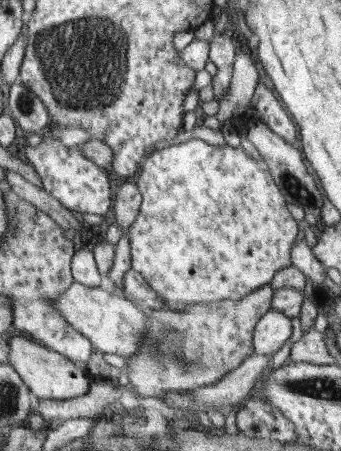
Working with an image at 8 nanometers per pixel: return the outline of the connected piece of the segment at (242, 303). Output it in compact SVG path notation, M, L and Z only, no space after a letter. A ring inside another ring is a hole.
M268 284L266 286L260 287L258 290L254 290L251 294L245 295L242 299L226 299L223 302L200 302L197 303L195 306L187 307L184 311L176 311L174 309L169 309L167 311L161 311L159 309L149 311L148 309L145 309L150 314L150 325L148 329L146 329L146 336L143 336L140 349L136 351L136 353L134 353L132 357L129 357L127 359L127 363L129 364L129 371L125 371L126 373L128 373L127 375L129 377L130 384L132 384L132 386L134 387L135 394L141 398L160 398L161 396L166 395L169 391L181 391L191 394L191 391L199 390L199 387L210 386L211 383L218 382L224 374L228 374L232 370L236 369L240 365L240 363L242 363L246 358L255 353L255 327L259 323L259 319L262 318L263 315L271 309L273 291L274 288L272 288L270 284Z

